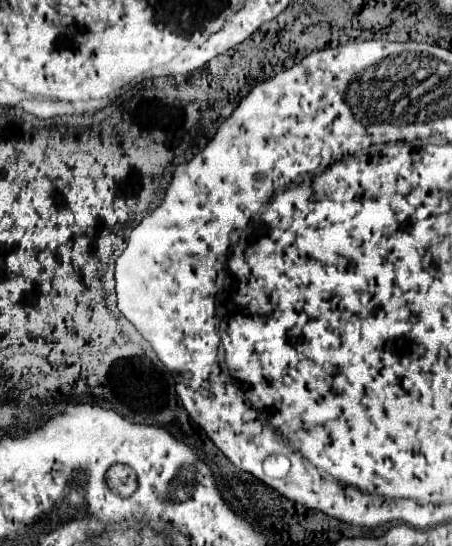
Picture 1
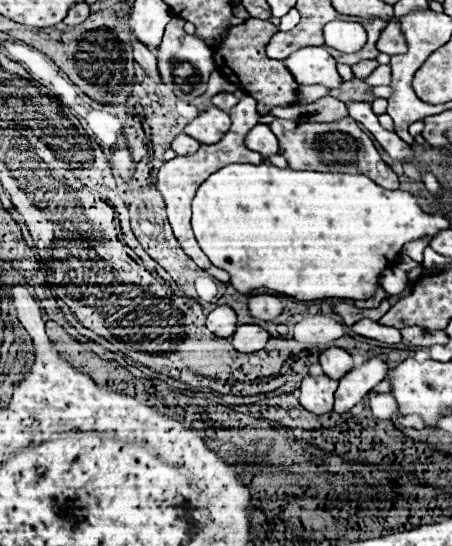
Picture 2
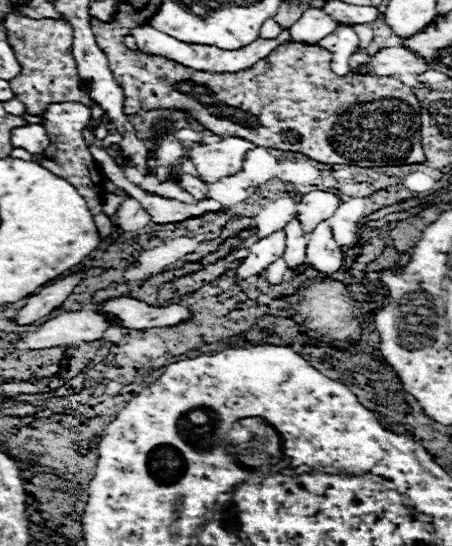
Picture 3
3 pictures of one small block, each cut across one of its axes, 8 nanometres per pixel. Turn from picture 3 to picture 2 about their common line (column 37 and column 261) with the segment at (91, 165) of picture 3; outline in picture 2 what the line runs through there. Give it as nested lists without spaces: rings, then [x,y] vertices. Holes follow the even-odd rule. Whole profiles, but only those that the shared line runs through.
[[[244,96],[230,112],[230,118],[232,118],[232,126],[230,130],[224,134],[224,138],[218,142],[218,144],[212,144],[212,146],[200,146],[196,154],[192,156],[176,156],[168,162],[164,162],[158,170],[158,176],[156,176],[156,190],[162,194],[164,202],[166,202],[166,210],[168,210],[168,220],[172,224],[172,230],[174,230],[174,236],[176,240],[180,242],[180,246],[184,248],[184,252],[202,268],[206,270],[208,274],[212,274],[214,278],[218,278],[220,282],[228,282],[230,276],[216,268],[208,256],[204,256],[204,252],[200,250],[200,246],[196,244],[196,238],[192,234],[192,228],[190,228],[190,202],[192,202],[192,196],[196,194],[196,188],[216,170],[224,168],[224,164],[234,164],[234,162],[242,162],[242,164],[260,164],[264,162],[264,156],[258,154],[258,152],[252,152],[244,146],[244,138],[246,134],[250,132],[250,128],[254,128],[258,124],[258,118],[260,114],[256,112],[256,100],[252,100],[250,96]]]

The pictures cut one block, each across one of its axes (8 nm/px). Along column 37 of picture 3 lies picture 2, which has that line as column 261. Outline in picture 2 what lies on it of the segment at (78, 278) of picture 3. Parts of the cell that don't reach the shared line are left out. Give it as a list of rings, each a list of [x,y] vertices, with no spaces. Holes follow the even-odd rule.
[[[254,294],[254,296],[250,296],[248,308],[250,308],[250,314],[254,318],[260,318],[264,322],[272,322],[284,312],[284,306],[282,306],[280,298],[272,296],[272,294]]]

